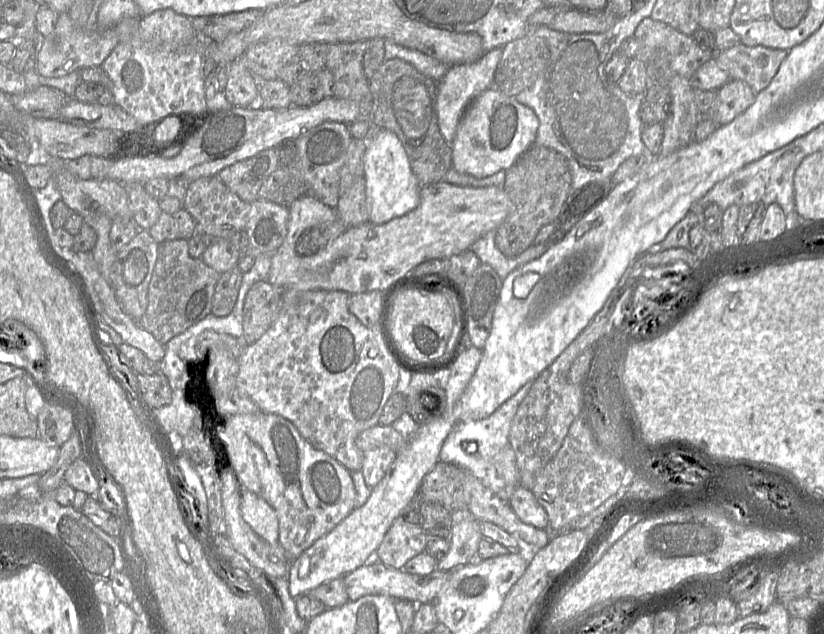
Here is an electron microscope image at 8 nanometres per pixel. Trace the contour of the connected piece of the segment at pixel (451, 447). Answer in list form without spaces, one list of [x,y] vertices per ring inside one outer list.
[[[528,381],[515,395],[504,402],[489,417],[477,421],[465,421],[457,424],[446,437],[439,453],[439,461],[454,464],[466,474],[472,474],[502,500],[509,501],[509,489],[504,480],[498,476],[494,465],[494,456],[510,445],[509,434],[512,421],[521,402],[530,391],[534,381]]]

